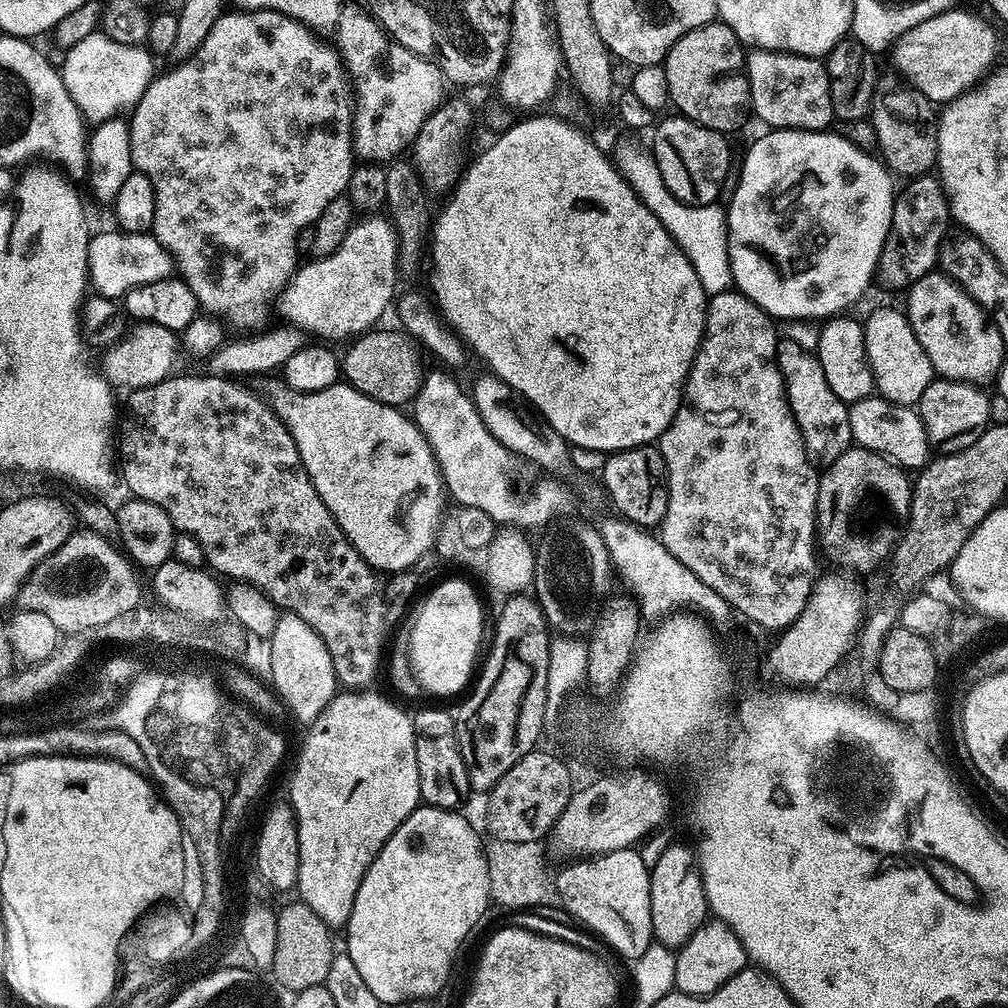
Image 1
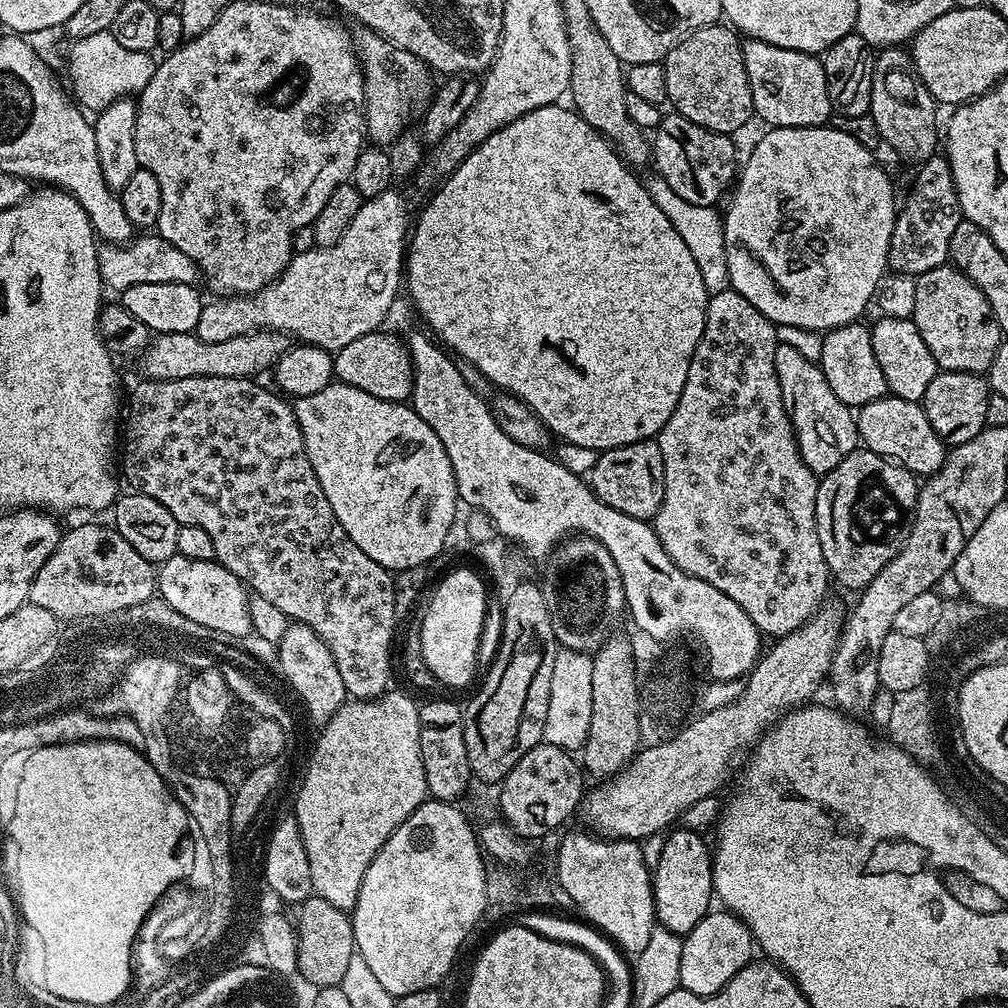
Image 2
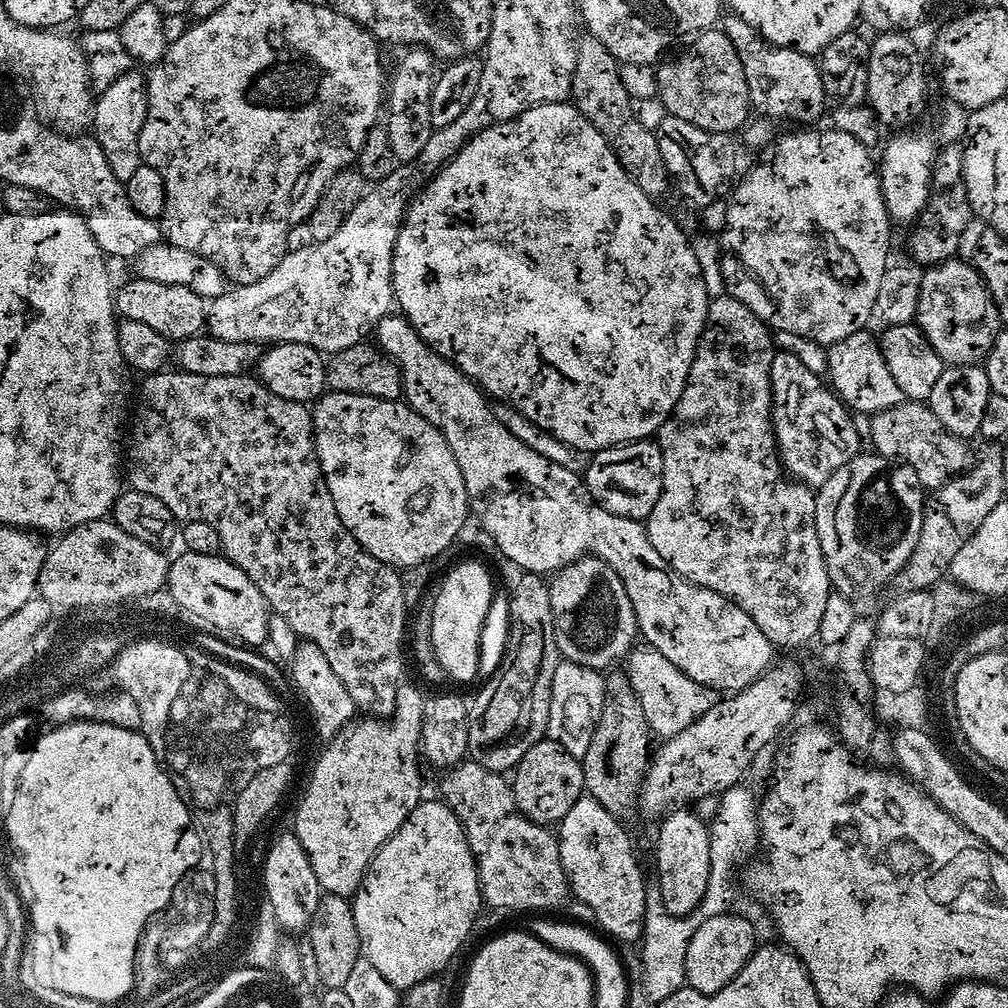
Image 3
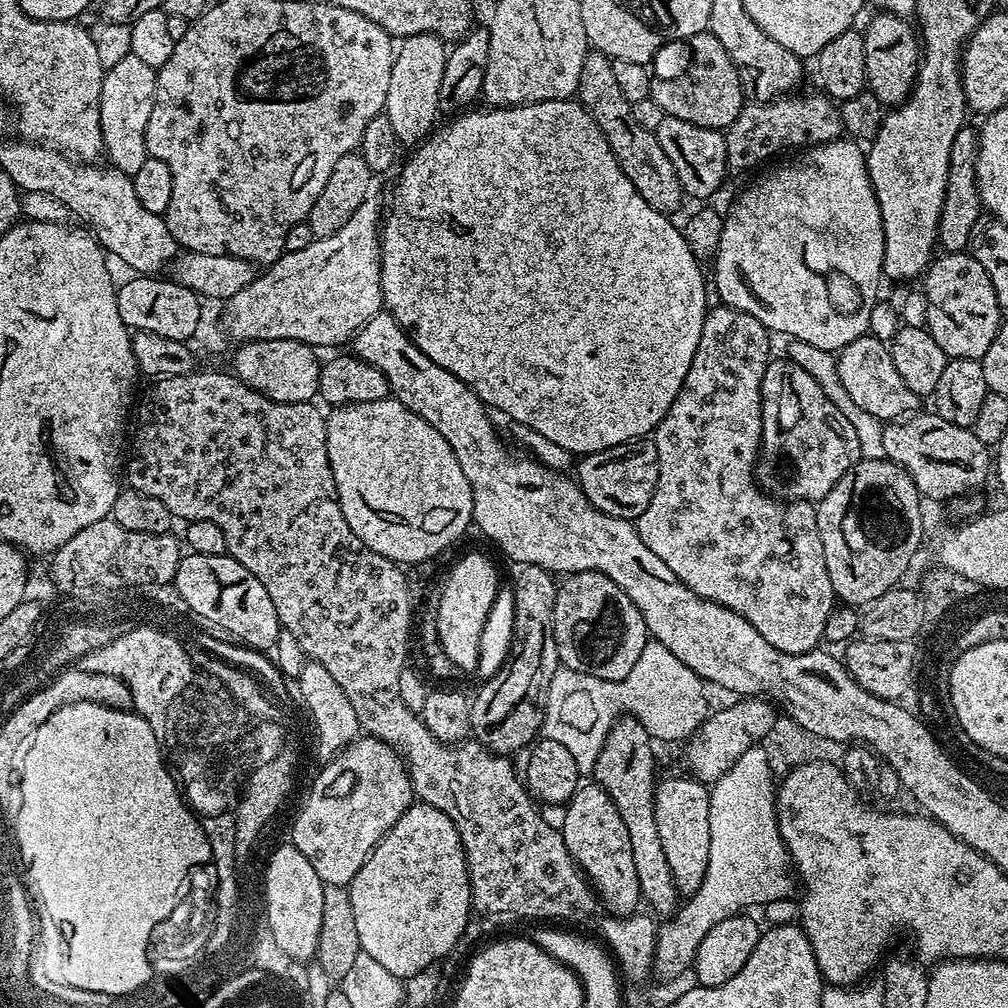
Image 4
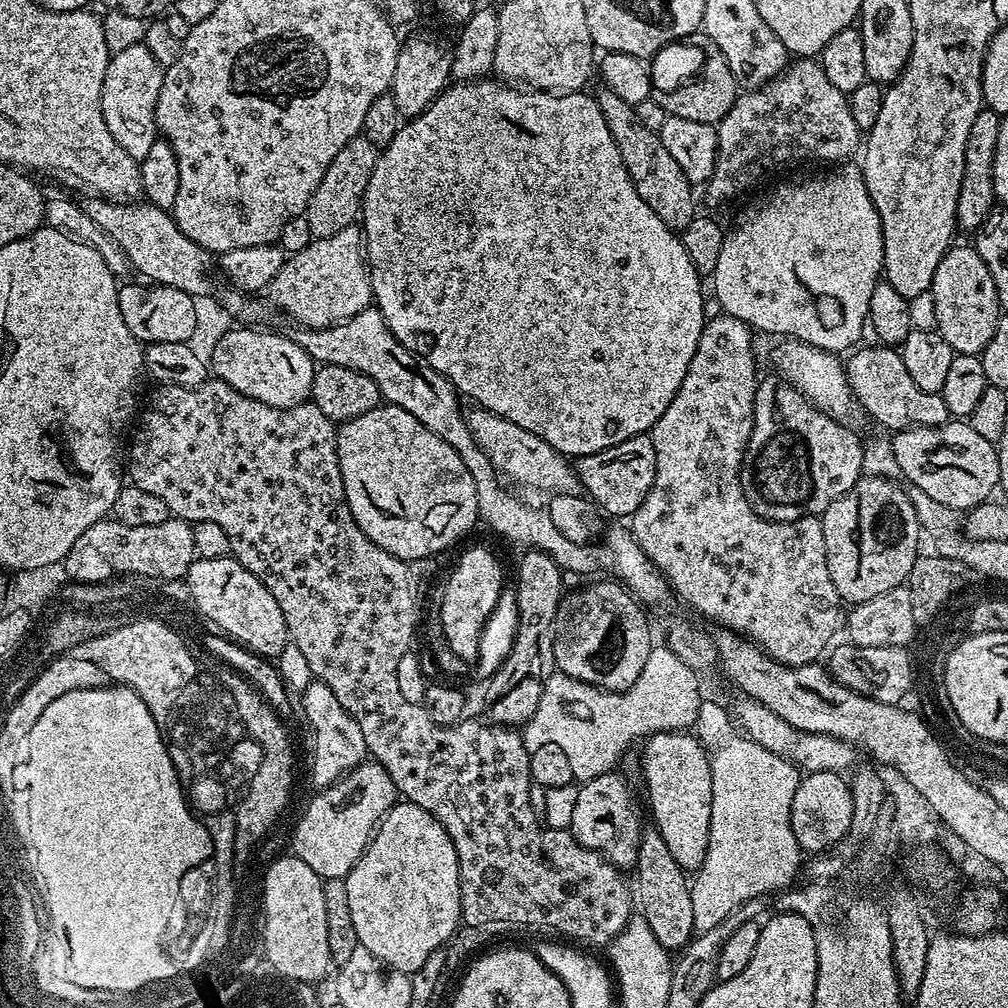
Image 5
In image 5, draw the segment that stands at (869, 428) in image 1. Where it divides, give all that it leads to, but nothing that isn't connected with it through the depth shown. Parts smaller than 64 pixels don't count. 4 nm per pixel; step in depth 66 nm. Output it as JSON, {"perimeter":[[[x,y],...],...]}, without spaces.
{"perimeter":[[[949,420],[938,427],[914,427],[904,429],[891,437],[894,458],[900,467],[901,477],[910,486],[923,490],[929,497],[951,508],[954,512],[966,512],[985,503],[1000,486],[1000,454],[997,445],[991,444],[975,433],[966,420]]]}

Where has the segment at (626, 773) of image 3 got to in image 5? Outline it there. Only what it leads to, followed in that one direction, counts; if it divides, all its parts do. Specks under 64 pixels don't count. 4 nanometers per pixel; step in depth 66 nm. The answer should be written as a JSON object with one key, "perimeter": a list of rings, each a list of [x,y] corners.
{"perimeter":[[[654,826],[647,827],[641,833],[634,875],[634,892],[640,914],[646,918],[658,942],[669,950],[686,946],[695,933],[694,922],[698,920],[698,914],[693,910],[690,884],[684,869],[671,857],[670,850]]]}

